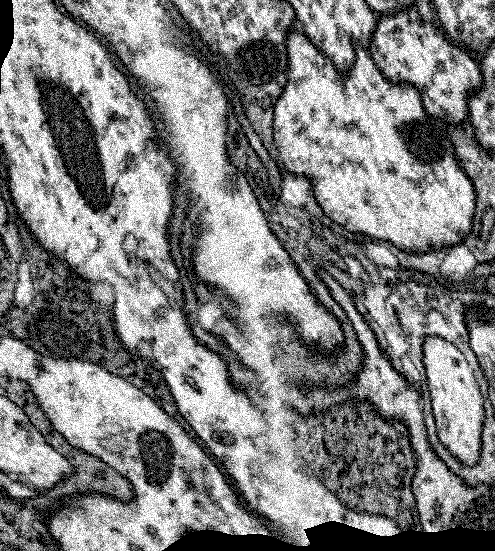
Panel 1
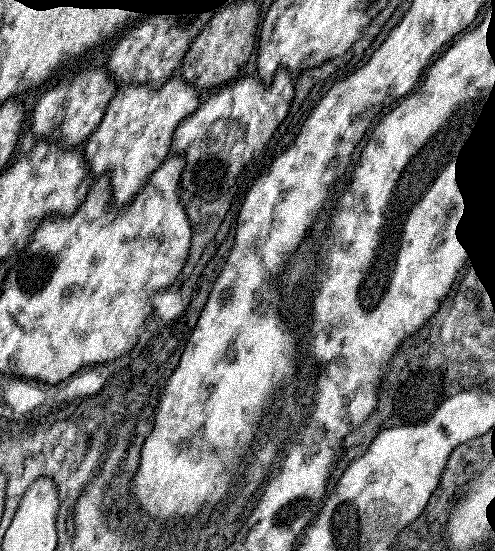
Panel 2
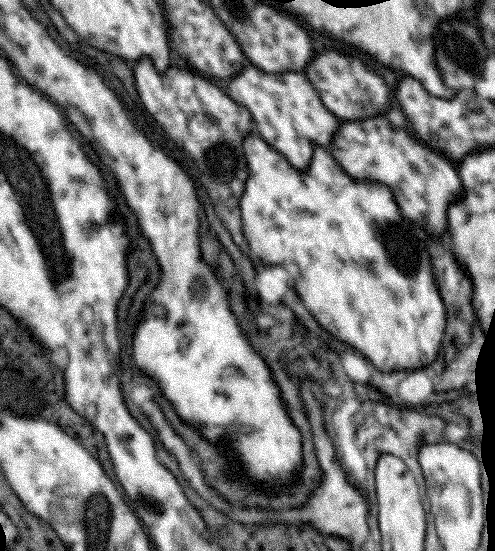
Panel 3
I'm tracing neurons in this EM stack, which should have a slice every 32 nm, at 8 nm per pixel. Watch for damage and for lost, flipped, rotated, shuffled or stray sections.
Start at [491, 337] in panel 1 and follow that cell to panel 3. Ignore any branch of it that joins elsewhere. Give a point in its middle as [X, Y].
[451, 472]

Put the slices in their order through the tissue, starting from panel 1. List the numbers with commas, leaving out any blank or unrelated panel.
1, 3, 2

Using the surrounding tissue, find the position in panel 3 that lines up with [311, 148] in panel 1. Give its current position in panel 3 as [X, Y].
[282, 236]

